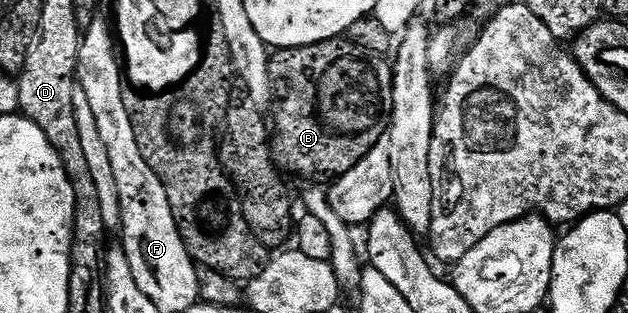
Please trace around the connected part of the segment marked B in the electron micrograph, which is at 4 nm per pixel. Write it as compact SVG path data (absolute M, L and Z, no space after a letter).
M348 39L321 41L295 49L279 49L270 59L273 148L283 166L302 177L333 179L352 171L378 141L387 136L392 107L394 70L385 56L369 53Z

